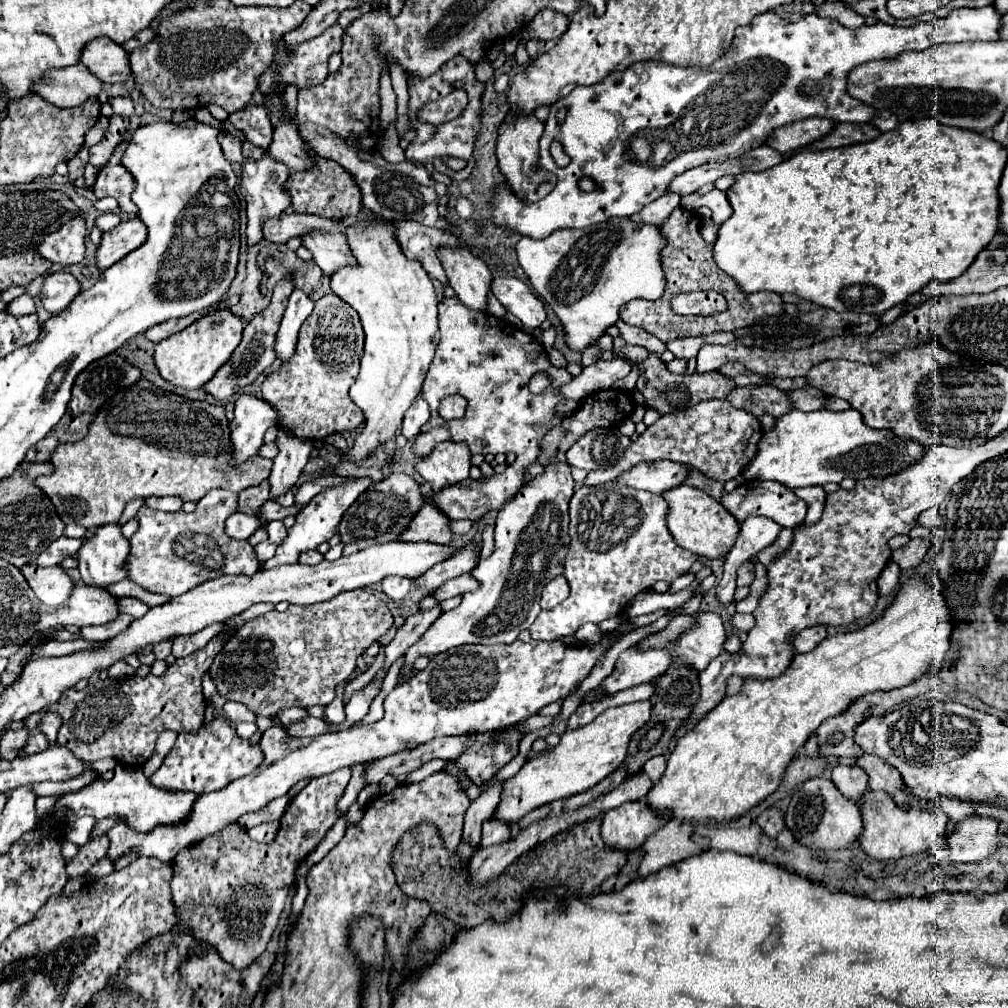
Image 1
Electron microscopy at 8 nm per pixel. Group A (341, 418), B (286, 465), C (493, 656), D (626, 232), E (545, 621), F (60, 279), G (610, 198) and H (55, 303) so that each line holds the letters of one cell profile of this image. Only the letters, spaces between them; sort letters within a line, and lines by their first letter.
A
B
C
D
E
F H
G

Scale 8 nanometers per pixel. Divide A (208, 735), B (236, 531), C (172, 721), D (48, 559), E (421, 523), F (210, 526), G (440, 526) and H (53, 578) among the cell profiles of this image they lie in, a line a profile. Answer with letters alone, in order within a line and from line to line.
A
B
C
D
E G
F
H

